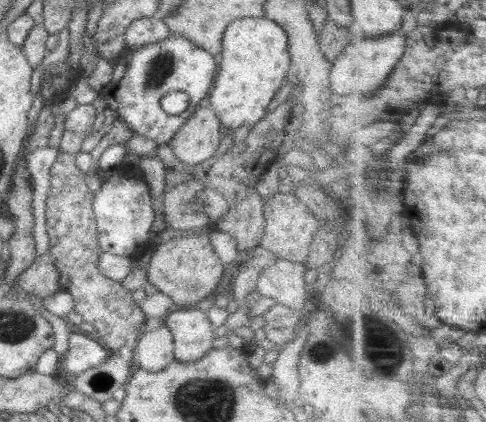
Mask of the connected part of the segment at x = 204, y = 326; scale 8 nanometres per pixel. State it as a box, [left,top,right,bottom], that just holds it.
[164,305,219,362]

